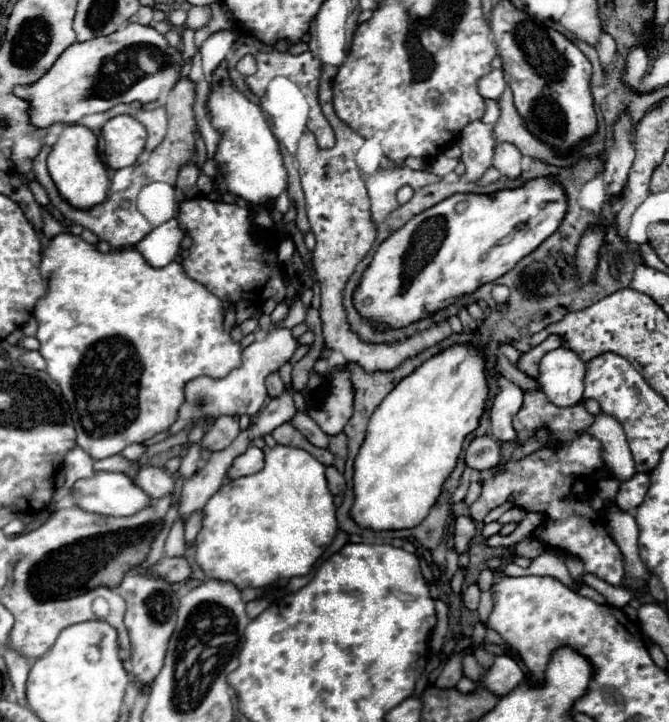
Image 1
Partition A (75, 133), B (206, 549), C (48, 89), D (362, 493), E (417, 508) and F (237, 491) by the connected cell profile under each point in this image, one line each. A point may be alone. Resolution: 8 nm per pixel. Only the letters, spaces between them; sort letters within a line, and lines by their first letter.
A
B F
C
D E

